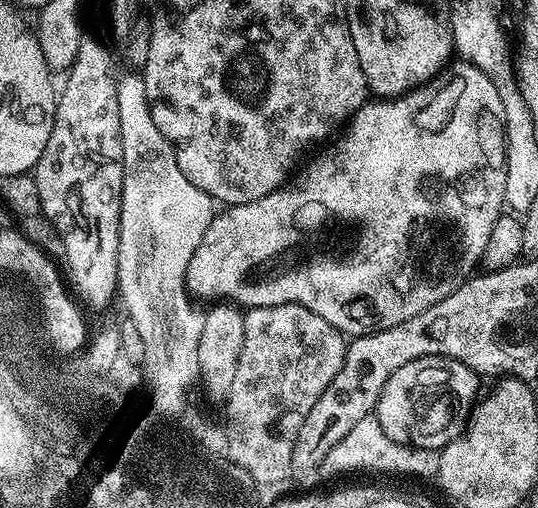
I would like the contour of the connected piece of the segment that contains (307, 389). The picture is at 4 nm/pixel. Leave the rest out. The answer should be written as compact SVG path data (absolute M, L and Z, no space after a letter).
M303 305L250 307L244 314L244 345L230 396L224 402L224 424L229 428L229 450L233 458L242 462L242 468L250 469L259 481L276 481L283 474L291 474L296 435L300 435L300 427L304 427L304 419L308 419L308 411L312 411L316 399L336 379L336 371L340 371L346 358L348 341L328 319L320 319L320 315Z

